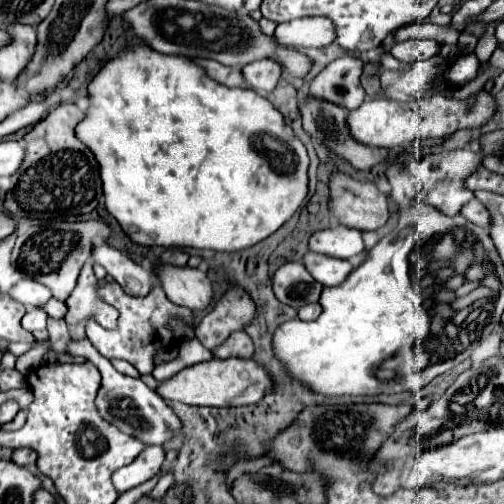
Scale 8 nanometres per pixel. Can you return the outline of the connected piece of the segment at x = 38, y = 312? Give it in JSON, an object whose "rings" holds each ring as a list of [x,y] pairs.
{"rings":[[[28,309],[26,315],[22,317],[22,327],[34,333],[34,331],[46,329],[46,321],[48,321],[48,315],[44,309]]]}

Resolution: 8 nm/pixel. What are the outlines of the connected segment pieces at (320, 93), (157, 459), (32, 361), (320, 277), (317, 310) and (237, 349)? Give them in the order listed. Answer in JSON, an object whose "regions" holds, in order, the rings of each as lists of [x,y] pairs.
{"regions":[[[[340,57],[326,65],[312,81],[310,93],[314,97],[332,101],[336,105],[346,107],[348,111],[356,109],[366,93],[360,85],[360,73],[364,63],[354,57]]],[[[150,445],[130,465],[120,467],[112,475],[112,483],[118,493],[124,493],[132,487],[142,485],[144,481],[152,479],[154,475],[158,475],[162,467],[164,467],[164,449]]],[[[38,343],[38,345],[34,345],[30,351],[26,351],[24,355],[20,355],[20,357],[16,359],[16,369],[18,369],[22,375],[28,375],[28,373],[34,371],[36,367],[40,367],[44,353],[48,353],[50,349],[52,349],[50,343]]],[[[308,253],[304,257],[304,265],[312,273],[312,277],[316,281],[324,283],[326,287],[342,285],[346,281],[346,277],[350,275],[350,271],[354,269],[348,261],[328,257],[328,255],[322,255],[322,253]]],[[[318,303],[316,305],[304,305],[298,311],[298,319],[302,319],[302,321],[314,321],[314,319],[320,317],[320,313],[322,313],[322,307]]],[[[234,331],[216,351],[212,351],[218,359],[228,357],[252,357],[252,339],[244,331]]]]}

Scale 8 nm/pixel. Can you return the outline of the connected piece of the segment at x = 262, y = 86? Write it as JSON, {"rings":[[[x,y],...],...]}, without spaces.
{"rings":[[[260,59],[260,61],[252,61],[248,65],[242,67],[242,77],[248,83],[250,89],[254,91],[262,91],[262,93],[270,93],[274,91],[278,77],[280,77],[280,63],[274,59]]]}

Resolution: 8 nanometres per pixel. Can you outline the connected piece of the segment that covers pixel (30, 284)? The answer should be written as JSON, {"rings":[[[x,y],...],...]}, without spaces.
{"rings":[[[24,279],[24,281],[16,283],[8,291],[8,295],[12,299],[16,299],[18,303],[26,305],[26,307],[42,307],[52,297],[52,293],[48,291],[48,287],[44,287],[42,283],[36,283],[34,279]]]}

